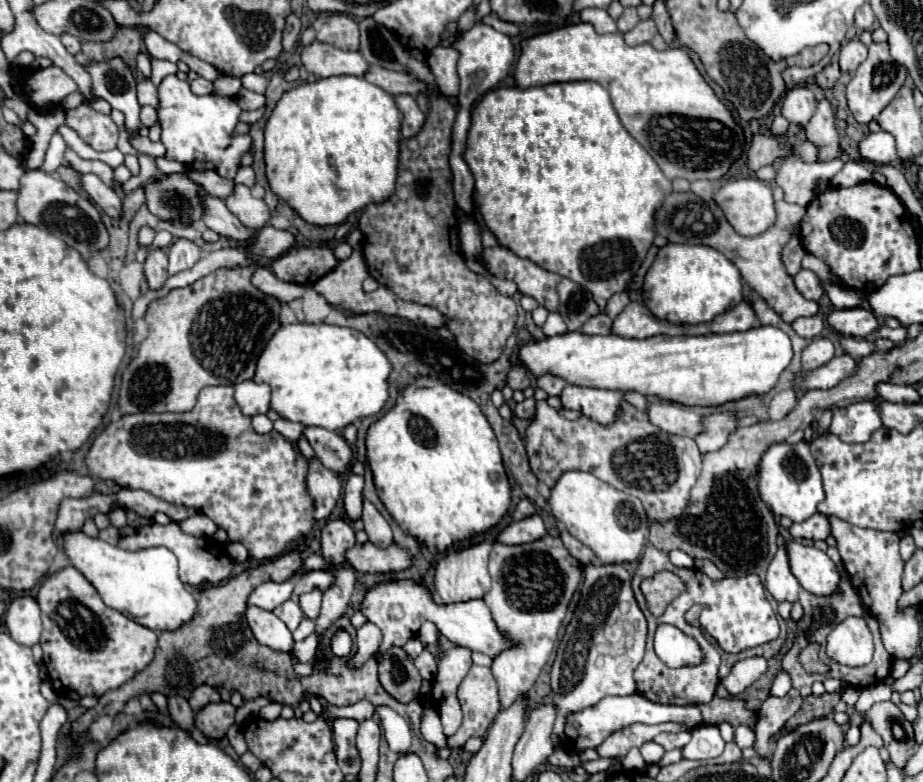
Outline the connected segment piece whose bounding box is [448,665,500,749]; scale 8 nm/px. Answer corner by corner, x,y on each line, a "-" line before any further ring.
474,665
458,687
458,701
464,711
462,727
448,737
450,749
460,749
470,737
484,737
500,711
498,685
490,667

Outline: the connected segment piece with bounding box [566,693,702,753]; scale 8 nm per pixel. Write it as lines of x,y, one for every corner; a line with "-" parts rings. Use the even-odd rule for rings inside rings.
639,693
626,695
626,697
604,697
600,703
594,707
588,707
588,711
582,711
580,715
570,715
568,717
568,749
574,753
580,753
584,749
594,749
606,739
612,731
618,731
622,727
628,727
632,723
641,722
643,724
655,725
666,722
675,722
692,729
701,724
701,711
697,705
663,705
654,703
642,697

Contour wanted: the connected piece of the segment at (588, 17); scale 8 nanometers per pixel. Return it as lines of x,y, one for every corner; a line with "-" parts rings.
598,7
582,9
580,19
586,23
592,23
596,33
616,33
616,21
608,15
606,9
598,9

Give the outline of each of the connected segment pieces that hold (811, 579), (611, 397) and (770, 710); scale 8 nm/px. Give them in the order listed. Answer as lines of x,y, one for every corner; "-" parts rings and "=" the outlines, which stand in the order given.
794,539
786,541
786,551
790,571
806,591
814,595
830,595
836,591
840,573
824,551
802,545
=
566,385
560,395
560,401
566,409
582,411
586,417
590,417
602,425
608,425
616,419
618,405
622,403
622,391
=
790,689
784,697
768,697
760,711
756,721
756,741
754,751
760,759
768,759
772,751
772,739
776,733
786,725
786,721
800,709
802,697
796,689

